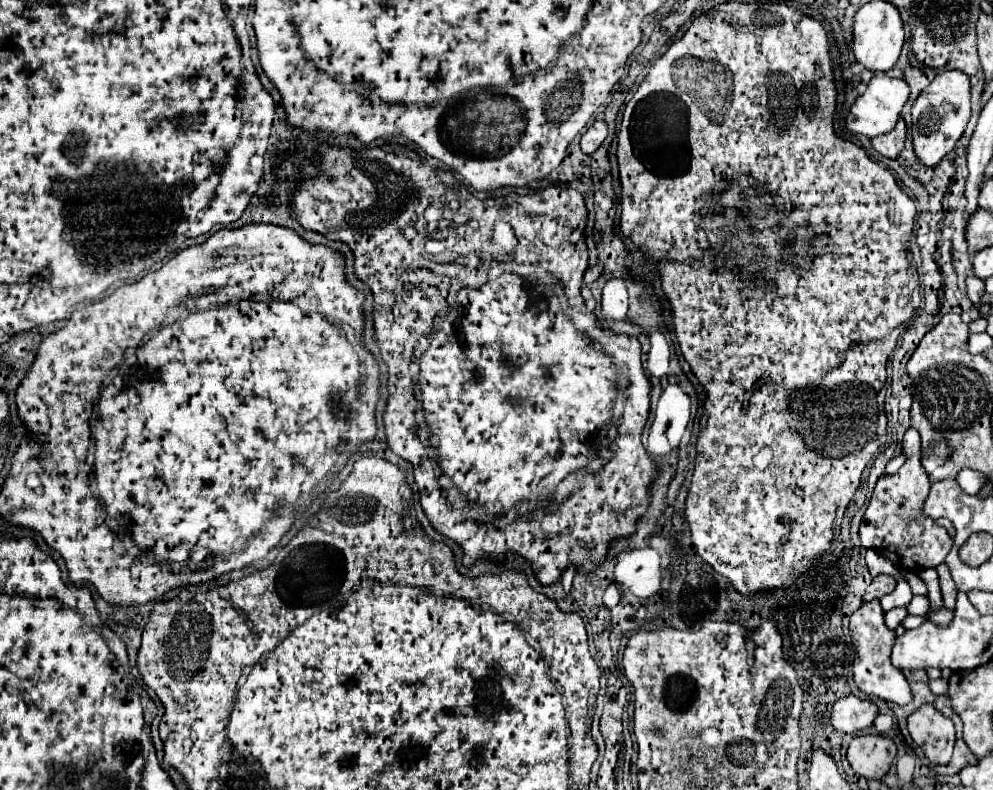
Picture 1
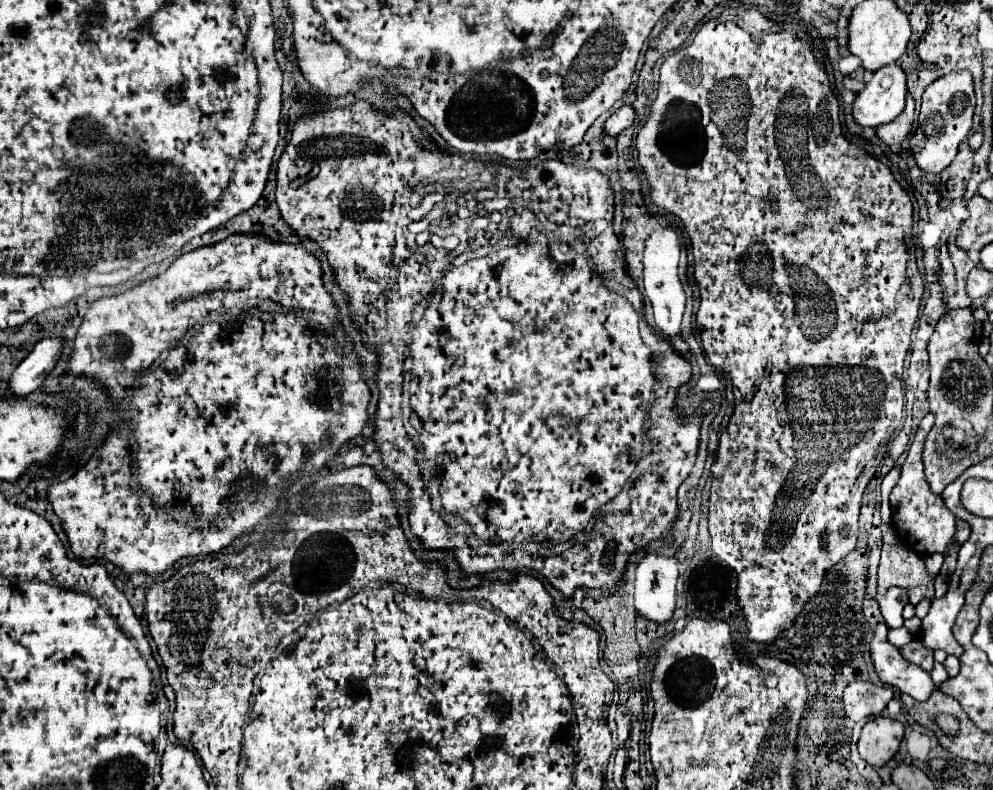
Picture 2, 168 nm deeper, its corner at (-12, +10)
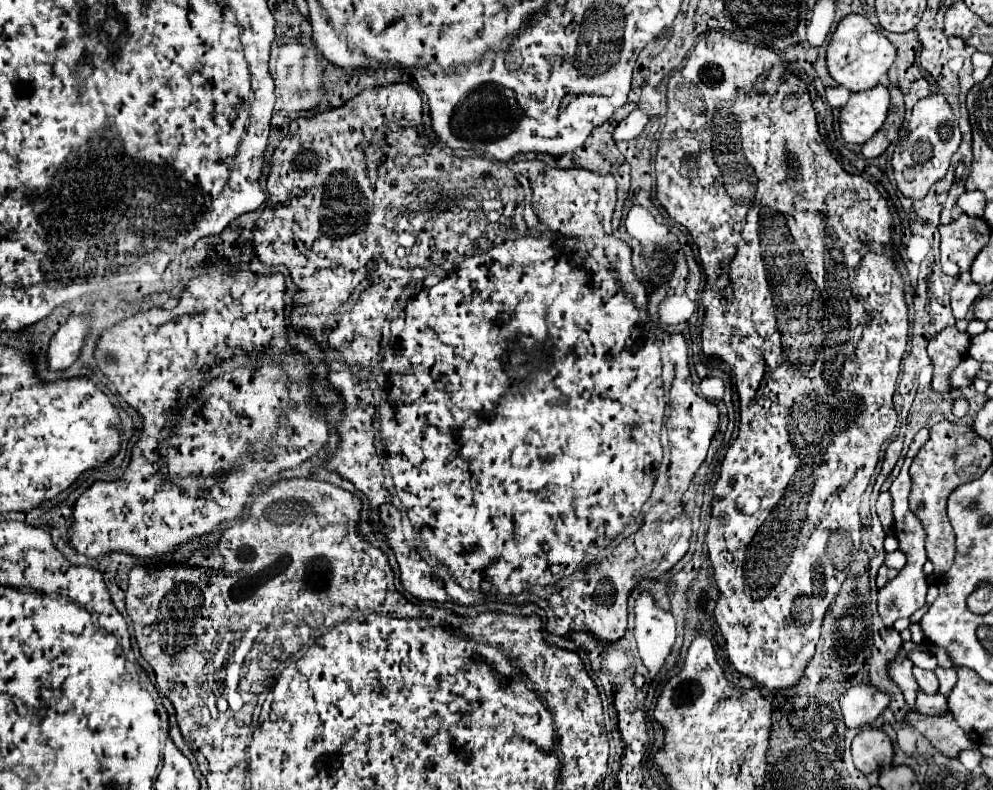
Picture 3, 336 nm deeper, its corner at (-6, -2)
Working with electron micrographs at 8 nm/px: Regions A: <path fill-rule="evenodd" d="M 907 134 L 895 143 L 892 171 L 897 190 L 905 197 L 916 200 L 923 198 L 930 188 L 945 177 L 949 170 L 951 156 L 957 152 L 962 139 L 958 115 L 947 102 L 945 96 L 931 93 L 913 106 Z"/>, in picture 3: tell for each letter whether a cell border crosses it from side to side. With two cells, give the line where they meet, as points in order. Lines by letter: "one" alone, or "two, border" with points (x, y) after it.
A: one

